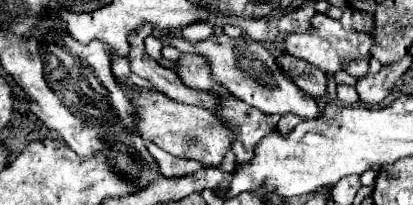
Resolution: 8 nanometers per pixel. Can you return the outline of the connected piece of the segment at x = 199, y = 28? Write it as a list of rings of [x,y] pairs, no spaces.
[[[196,21],[192,25],[184,25],[184,29],[180,33],[186,41],[196,43],[196,41],[202,41],[204,37],[210,37],[214,33],[214,27],[208,25],[208,21]]]

